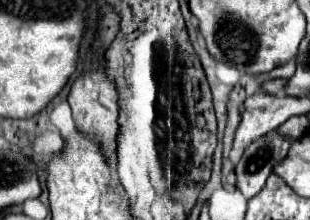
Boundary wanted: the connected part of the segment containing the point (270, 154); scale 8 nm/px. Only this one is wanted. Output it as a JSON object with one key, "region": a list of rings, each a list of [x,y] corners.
{"region":[[[273,130],[261,136],[261,140],[255,140],[243,152],[239,164],[235,166],[235,176],[237,188],[245,198],[253,198],[257,192],[261,192],[265,180],[273,170],[273,164],[287,156],[289,146],[291,138],[285,138],[277,130]]]}

